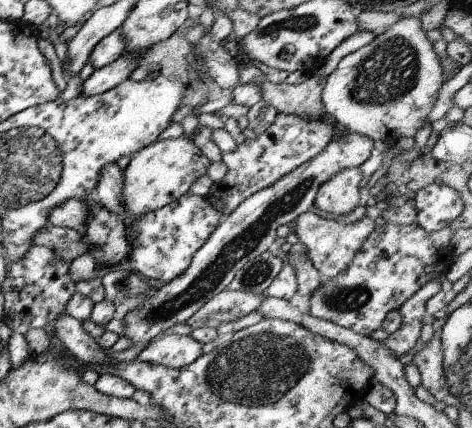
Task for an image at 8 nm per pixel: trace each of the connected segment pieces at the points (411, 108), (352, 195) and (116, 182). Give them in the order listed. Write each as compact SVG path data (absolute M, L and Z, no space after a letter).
M401 18L397 19L391 26L384 28L377 36L368 42L365 46L358 48L355 52L349 53L344 56L338 63L337 66L326 76L326 81L323 85L320 99L322 107L327 115L331 115L337 124L344 127L347 131L355 131L363 136L366 136L369 140L384 140L392 146L399 136L412 136L418 128L423 126L423 123L427 121L427 114L436 101L435 96L438 94L439 87L443 81L441 76L442 70L439 65L439 59L433 51L432 42L426 37L426 34L421 31L419 18Z
M359 167L339 171L319 186L312 207L333 216L351 212L359 204L359 180Z
M116 163L104 164L100 168L100 175L95 185L94 199L102 204L108 211L122 218L127 215L124 207L119 202L119 195L122 189L123 173Z

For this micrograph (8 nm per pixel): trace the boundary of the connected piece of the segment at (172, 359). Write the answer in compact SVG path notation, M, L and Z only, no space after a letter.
M169 333L140 350L135 359L163 365L169 368L183 368L201 355L201 344L191 335Z

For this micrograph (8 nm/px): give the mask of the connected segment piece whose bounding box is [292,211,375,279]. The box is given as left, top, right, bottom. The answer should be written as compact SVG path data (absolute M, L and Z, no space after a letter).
M305 211L293 220L293 233L296 234L298 241L304 246L308 259L312 262L315 270L321 278L331 278L341 272L354 257L355 251L366 239L366 236L375 227L373 219L363 217L357 222L336 221L335 219L321 218L315 213Z

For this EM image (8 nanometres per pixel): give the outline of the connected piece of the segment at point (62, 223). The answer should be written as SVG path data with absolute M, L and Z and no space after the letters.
M68 198L53 207L46 216L46 227L65 227L83 232L84 222L91 215L84 200Z

